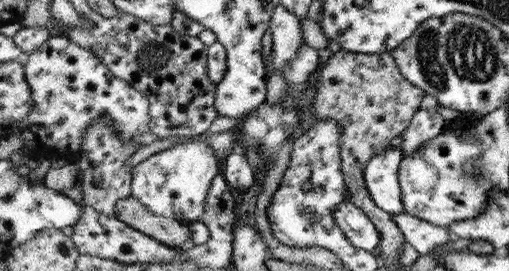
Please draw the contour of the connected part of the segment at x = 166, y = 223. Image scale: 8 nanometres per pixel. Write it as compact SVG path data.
M135 196L118 203L119 219L138 228L140 232L176 248L188 248L191 244L191 227L182 221L155 213Z

